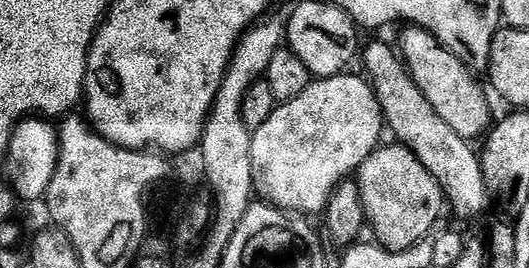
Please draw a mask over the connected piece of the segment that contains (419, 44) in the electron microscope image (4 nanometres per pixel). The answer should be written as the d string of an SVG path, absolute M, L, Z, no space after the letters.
M412 24L403 29L397 48L417 88L452 130L463 139L474 140L481 132L481 120L485 116L485 94L477 88L476 77L433 34Z

